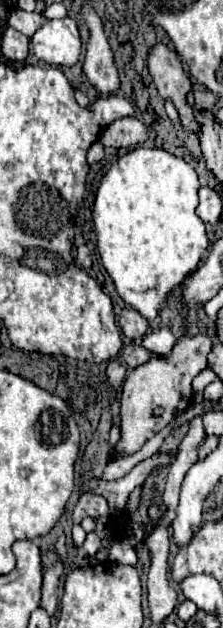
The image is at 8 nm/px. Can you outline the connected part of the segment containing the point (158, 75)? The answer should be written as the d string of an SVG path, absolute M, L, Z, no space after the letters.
M164 43L156 45L148 57L148 69L158 93L176 105L182 127L190 133L200 133L200 123L194 117L194 109L186 101L192 91L192 81L178 53L168 49Z

